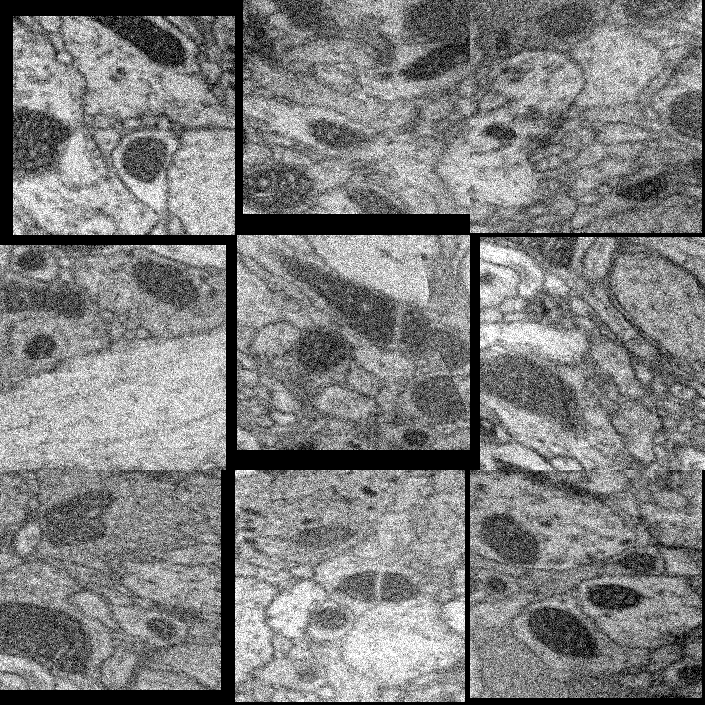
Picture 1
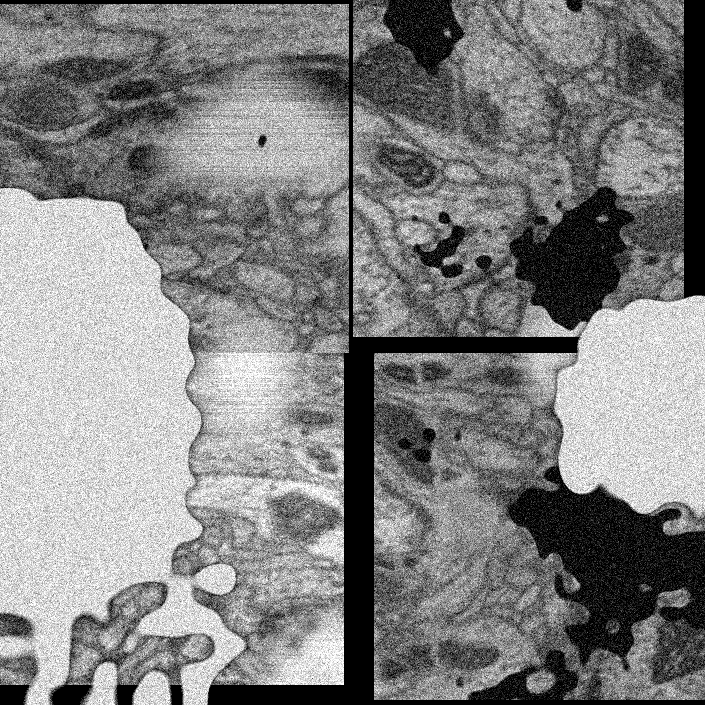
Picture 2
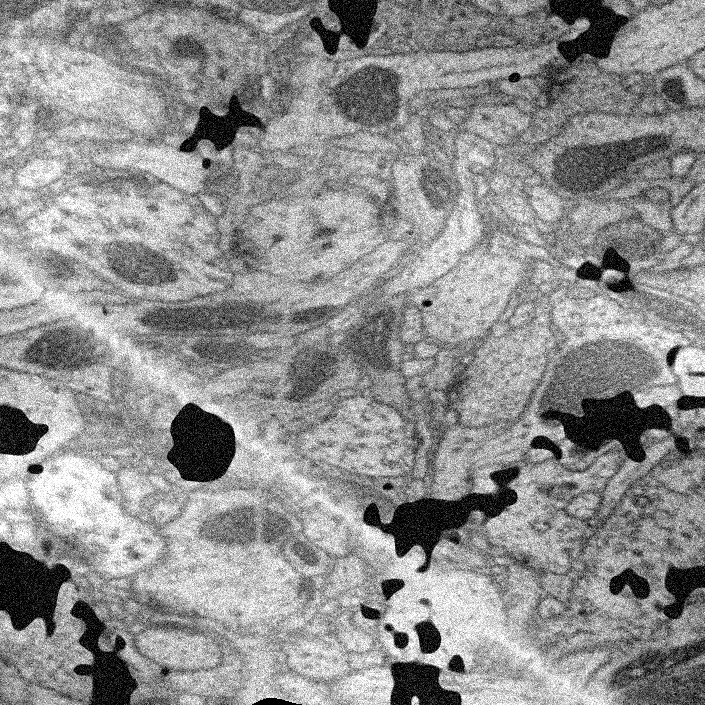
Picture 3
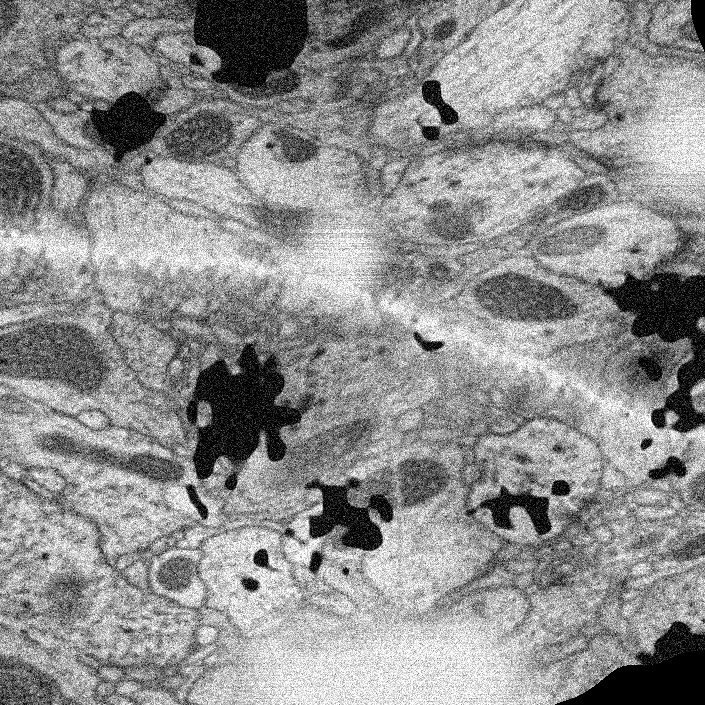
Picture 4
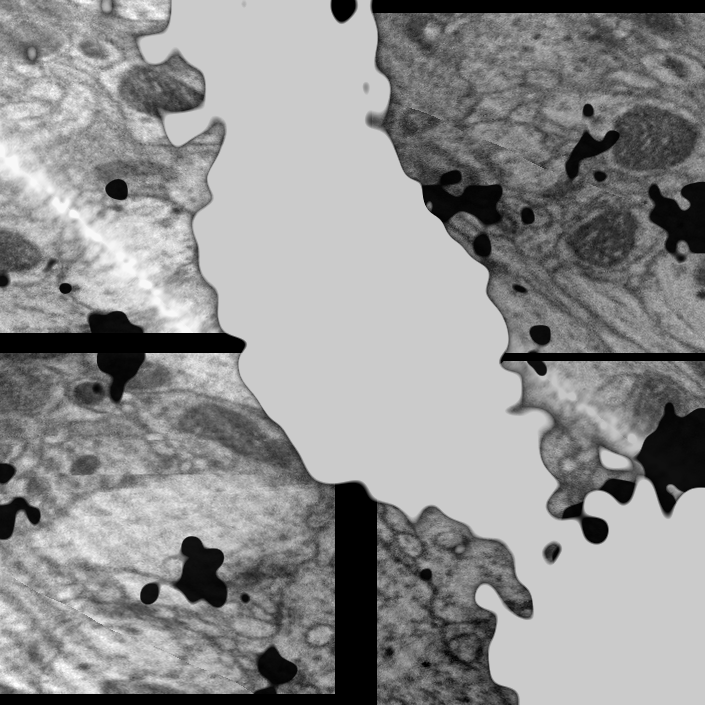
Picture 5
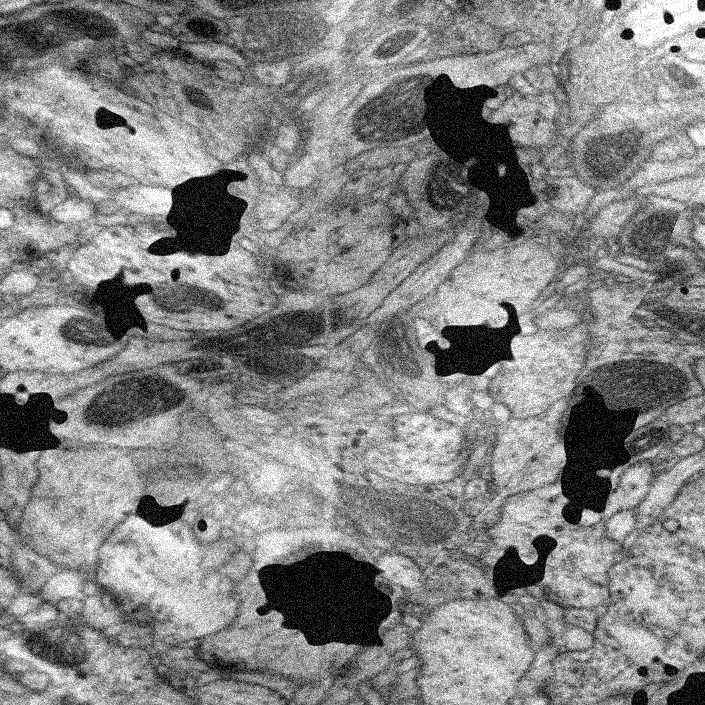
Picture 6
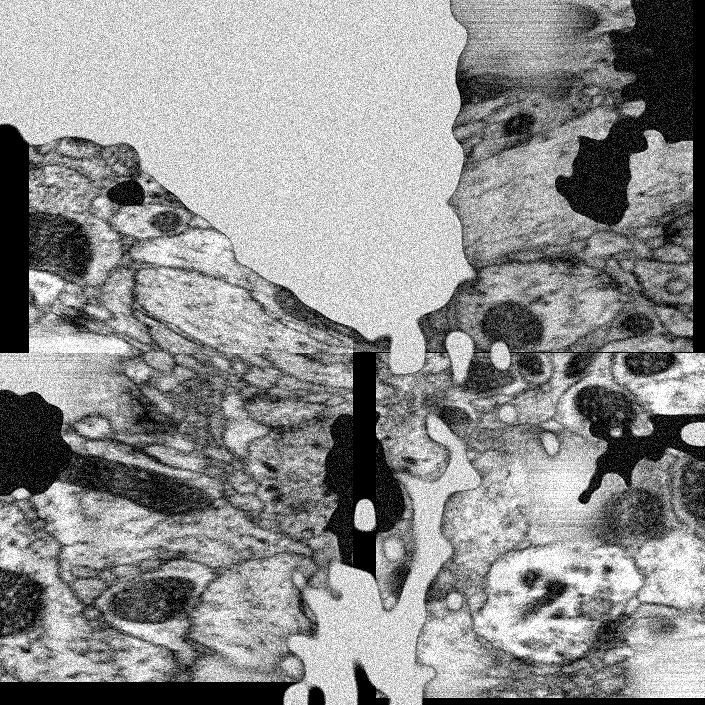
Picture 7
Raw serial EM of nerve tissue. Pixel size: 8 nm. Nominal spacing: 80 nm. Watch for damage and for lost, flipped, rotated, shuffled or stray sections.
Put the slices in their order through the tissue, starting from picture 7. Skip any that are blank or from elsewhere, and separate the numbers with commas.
7, 1, 4, 5, 6, 3, 2

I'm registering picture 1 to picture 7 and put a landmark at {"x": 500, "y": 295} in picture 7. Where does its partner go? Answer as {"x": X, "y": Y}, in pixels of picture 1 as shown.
{"x": 498, "y": 504}

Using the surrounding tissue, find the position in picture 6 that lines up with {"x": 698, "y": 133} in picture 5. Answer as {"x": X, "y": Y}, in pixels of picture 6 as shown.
{"x": 354, "y": 111}

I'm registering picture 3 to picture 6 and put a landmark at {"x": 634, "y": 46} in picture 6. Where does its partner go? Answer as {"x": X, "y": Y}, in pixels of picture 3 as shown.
{"x": 639, "y": 62}

